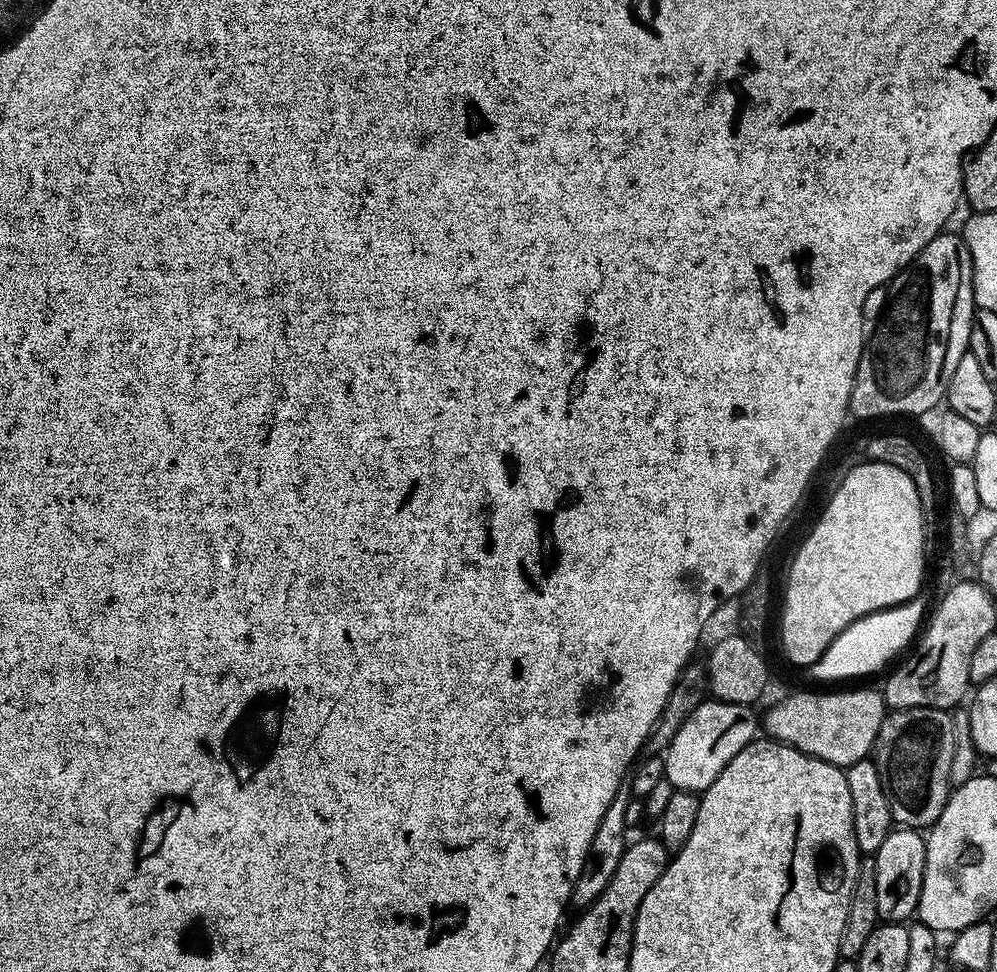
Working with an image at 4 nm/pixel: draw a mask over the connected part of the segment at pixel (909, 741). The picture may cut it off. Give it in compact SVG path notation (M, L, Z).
M897 708L885 715L878 730L876 745L870 758L875 762L878 778L882 778L882 790L888 799L893 821L897 825L927 830L942 814L953 786L950 780L950 764L955 755L955 736L952 717L942 708Z

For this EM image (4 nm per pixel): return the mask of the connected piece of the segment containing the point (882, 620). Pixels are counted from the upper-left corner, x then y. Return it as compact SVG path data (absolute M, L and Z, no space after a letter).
M917 596L904 604L872 612L854 621L826 648L822 658L811 665L808 674L818 680L846 680L880 669L896 654L901 655L917 637L925 619L926 606L922 600Z

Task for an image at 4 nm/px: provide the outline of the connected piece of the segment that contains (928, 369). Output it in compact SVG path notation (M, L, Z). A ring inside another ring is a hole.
M945 230L939 236L934 237L918 255L912 259L904 269L895 276L887 285L888 292L888 309L880 316L880 321L876 324L876 329L871 329L864 345L864 353L858 362L858 370L854 378L854 386L850 394L848 403L851 415L861 416L862 419L868 420L871 416L920 416L923 412L928 412L936 403L945 399L950 382L950 374L954 374L954 366L958 366L958 358L962 358L964 352L969 351L968 339L970 338L970 326L974 315L974 301L972 298L972 259L968 253L968 248L964 245L963 235L956 236L951 230Z

